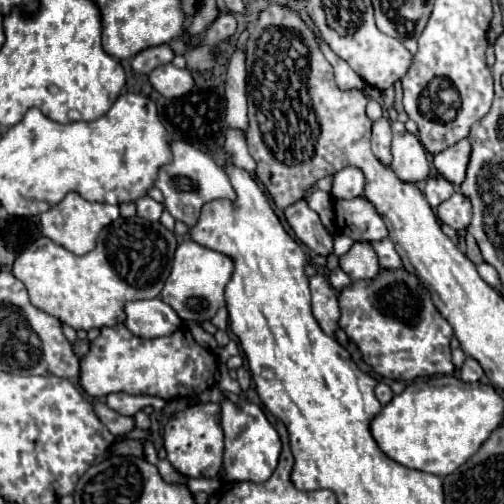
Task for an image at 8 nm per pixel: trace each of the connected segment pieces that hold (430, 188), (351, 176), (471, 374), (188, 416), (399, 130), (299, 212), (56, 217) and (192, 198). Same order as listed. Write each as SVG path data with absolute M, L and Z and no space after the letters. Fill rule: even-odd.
M442 176L428 177L426 179L424 195L426 195L426 199L428 199L428 203L430 203L432 209L436 209L442 201L446 201L454 192L452 183L446 181Z
M346 167L334 175L332 197L334 199L354 199L364 191L364 175L358 167Z
M466 357L464 365L462 365L462 369L460 369L462 381L470 381L470 383L472 383L472 381L482 379L482 375L484 375L484 371L482 371L480 363L478 363L476 359L472 359L472 357Z
M196 403L178 411L164 427L164 447L168 453L168 461L186 477L216 477L222 469L222 451L224 451L224 433L218 423L220 407L216 403ZM218 453L218 459L214 457Z
M392 121L392 169L402 181L412 183L426 179L430 173L430 163L420 139L408 133L400 121Z
M304 199L292 203L286 211L286 221L290 223L292 231L296 233L296 237L314 253L328 257L330 253L334 253L334 241L330 237L330 233L324 229L320 217L316 211L312 211L308 207L308 203Z
M68 193L58 205L54 205L52 209L48 209L46 213L40 215L40 223L42 223L42 233L52 239L54 243L58 243L60 247L68 249L74 255L84 255L88 251L94 249L94 239L98 237L98 233L110 225L112 221L116 221L120 217L118 205L108 205L108 203L92 203L82 199L78 193Z
M172 141L170 149L172 149L172 155L174 155L174 161L160 167L154 185L162 191L164 207L172 213L174 219L184 221L188 227L192 227L196 223L200 207L206 201L212 201L212 199L218 199L218 197L234 199L234 189L230 185L228 175L216 165L216 161L212 157L200 157L200 151L194 149L186 141ZM186 207L192 207L192 215L186 213Z

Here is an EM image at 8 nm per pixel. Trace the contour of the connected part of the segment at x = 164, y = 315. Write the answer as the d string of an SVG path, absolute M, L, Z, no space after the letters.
M160 297L130 301L126 303L124 311L126 311L126 327L136 337L144 339L170 335L182 325L182 319L176 315L176 311L170 305L166 305Z

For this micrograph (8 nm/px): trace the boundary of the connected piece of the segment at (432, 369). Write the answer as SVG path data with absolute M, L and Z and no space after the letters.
M380 269L374 279L354 281L338 295L340 329L358 345L364 361L382 377L414 381L418 377L452 375L450 323L434 307L426 287L406 269Z

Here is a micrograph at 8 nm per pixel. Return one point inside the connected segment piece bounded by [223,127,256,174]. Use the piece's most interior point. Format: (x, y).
(235, 144)

